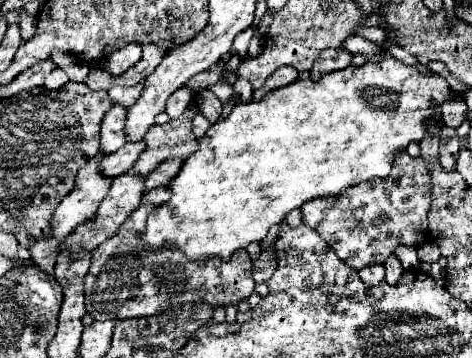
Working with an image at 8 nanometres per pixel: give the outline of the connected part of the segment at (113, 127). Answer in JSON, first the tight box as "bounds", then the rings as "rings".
{"bounds":[101,105,125,155],"rings":[[[113,105],[101,123],[101,151],[105,155],[115,153],[119,147],[125,145],[125,133],[123,133],[123,125],[125,125],[125,107],[117,107]]]}

